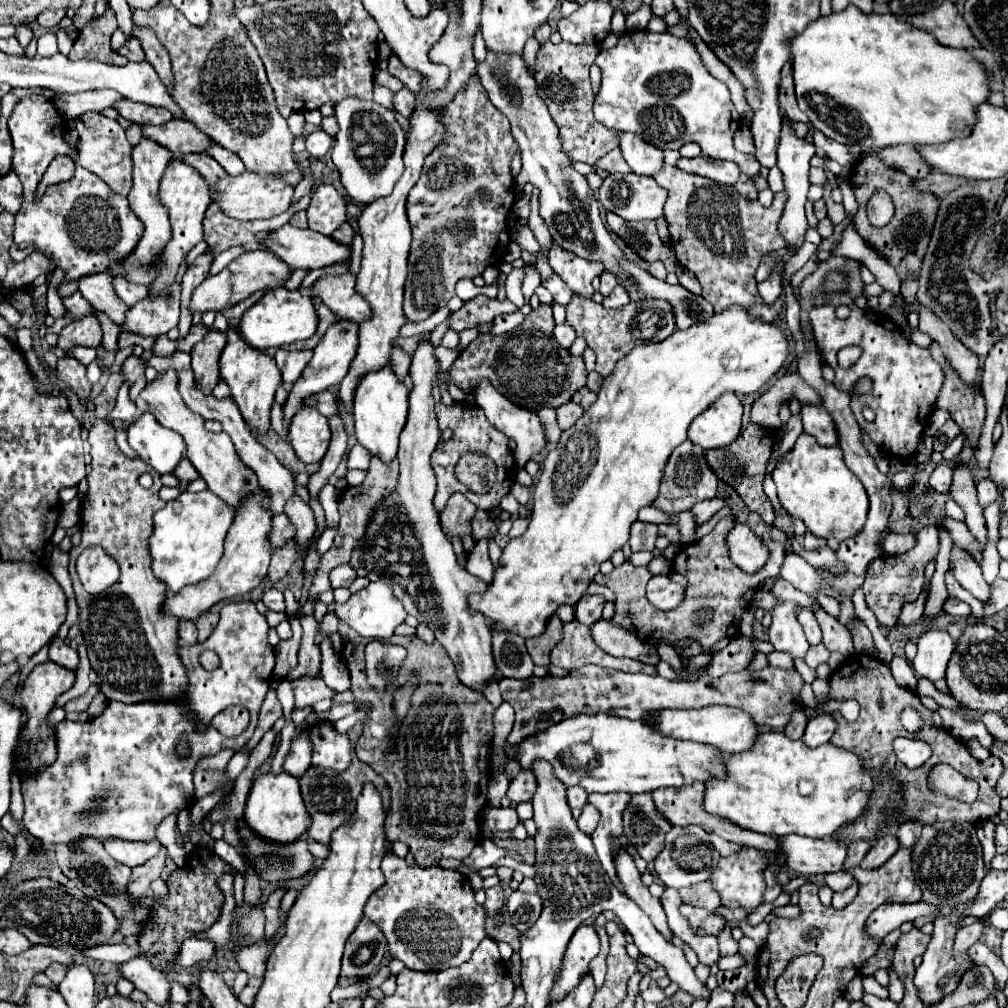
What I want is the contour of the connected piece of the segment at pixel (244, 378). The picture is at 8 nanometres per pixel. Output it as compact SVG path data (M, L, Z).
M229 330L227 334L227 346L221 354L221 380L229 386L231 390L231 400L239 406L239 412L243 414L245 424L255 430L257 438L263 438L269 430L269 410L271 402L275 398L275 390L281 384L281 372L275 364L275 360L263 352L255 352L245 344L235 330Z

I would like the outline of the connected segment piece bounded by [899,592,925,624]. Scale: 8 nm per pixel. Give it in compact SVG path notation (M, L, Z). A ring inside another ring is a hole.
M921 592L921 596L919 596L915 602L903 604L901 614L899 614L899 624L903 624L903 616L905 616L909 622L919 622L919 618L923 616L923 604L925 604L925 592Z

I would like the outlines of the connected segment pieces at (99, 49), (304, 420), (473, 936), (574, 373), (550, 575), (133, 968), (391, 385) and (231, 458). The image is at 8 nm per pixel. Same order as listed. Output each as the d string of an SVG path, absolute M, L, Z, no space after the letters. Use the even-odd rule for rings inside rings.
M107 8L103 16L91 18L91 22L83 30L79 30L79 36L71 48L69 60L97 60L97 62L107 62L117 66L127 64L127 60L115 54L109 46L109 38L115 30L117 30L115 12Z
M303 406L291 420L289 438L303 462L321 462L331 440L329 422L317 408Z
M387 854L383 858L381 870L385 876L385 884L371 894L363 916L381 928L387 938L389 954L401 960L411 970L447 970L469 960L471 952L487 936L487 912L475 902L475 892L469 878L455 870L421 868L417 864L407 866L407 862L403 858L397 858L395 854Z
M539 304L531 314L525 316L523 324L513 328L507 334L493 336L481 334L477 336L453 362L451 366L451 380L463 392L471 392L479 380L487 378L497 388L499 394L507 396L511 402L539 410L541 406L555 406L559 408L563 402L571 398L571 394L585 386L587 368L583 358L571 358L565 348L557 344L553 338L553 312L549 304Z
M727 308L727 312L721 312L721 314L715 314L711 320L707 322L701 322L701 324L695 324L687 330L675 330L667 340L659 342L659 344L645 344L645 346L637 346L633 348L625 358L621 358L613 372L603 380L603 386L597 394L597 400L589 406L589 410L583 412L583 416L575 422L573 428L565 430L561 434L561 440L557 442L557 446L547 454L545 462L543 462L543 470L541 470L541 476L539 476L539 482L535 484L535 494L533 494L533 514L531 514L531 522L529 522L529 528L523 536L519 538L513 538L509 540L509 544L505 546L503 550L503 556L497 564L497 570L495 570L495 578L493 582L489 584L487 592L481 594L481 596L471 596L469 598L469 606L471 606L471 612L481 612L487 620L495 622L497 628L501 630L509 630L513 634L519 634L523 638L531 638L531 636L539 636L545 628L545 622L551 614L555 614L557 606L559 604L575 604L587 590L589 582L593 580L593 576L599 572L599 564L603 560L609 560L611 554L615 550L619 550L627 540L629 540L629 528L631 524L637 520L637 512L639 508L643 506L649 506L657 492L659 492L659 484L661 484L661 478L663 478L663 470L665 470L665 464L667 464L667 458L671 456L671 452L687 440L687 428L689 424L701 414L705 412L705 408L709 408L723 392L735 392L735 394L751 394L751 392L757 392L787 360L787 338L783 334L783 330L775 324L767 324L767 322L759 322L759 320L749 320L747 318L747 312L745 308Z
M133 958L125 964L121 964L119 972L121 972L123 978L133 982L137 990L143 990L153 1002L157 1002L161 1006L169 1004L171 982L147 958Z
M391 362L381 370L367 372L361 376L355 396L353 396L353 416L355 416L355 434L359 444L363 444L373 456L379 456L383 462L391 462L397 456L399 434L407 420L407 386L395 376Z
M167 368L163 374L157 374L155 380L147 382L145 388L139 394L139 400L135 400L137 410L139 412L151 412L155 414L157 422L173 432L177 432L179 436L183 436L185 444L187 444L187 458L191 460L191 464L197 468L197 472L201 474L201 478L207 482L207 488L217 494L219 498L223 498L227 504L231 506L239 506L241 498L249 492L257 490L257 476L255 472L247 470L247 466L241 462L241 458L237 456L233 442L227 434L213 434L213 432L205 432L205 418L191 412L187 408L187 404L183 404L183 398L179 396L179 386L177 386L177 372Z

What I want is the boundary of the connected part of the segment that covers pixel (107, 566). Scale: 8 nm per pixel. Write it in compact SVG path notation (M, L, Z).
M101 546L86 548L77 559L76 567L80 581L93 596L107 590L119 578L117 562Z

